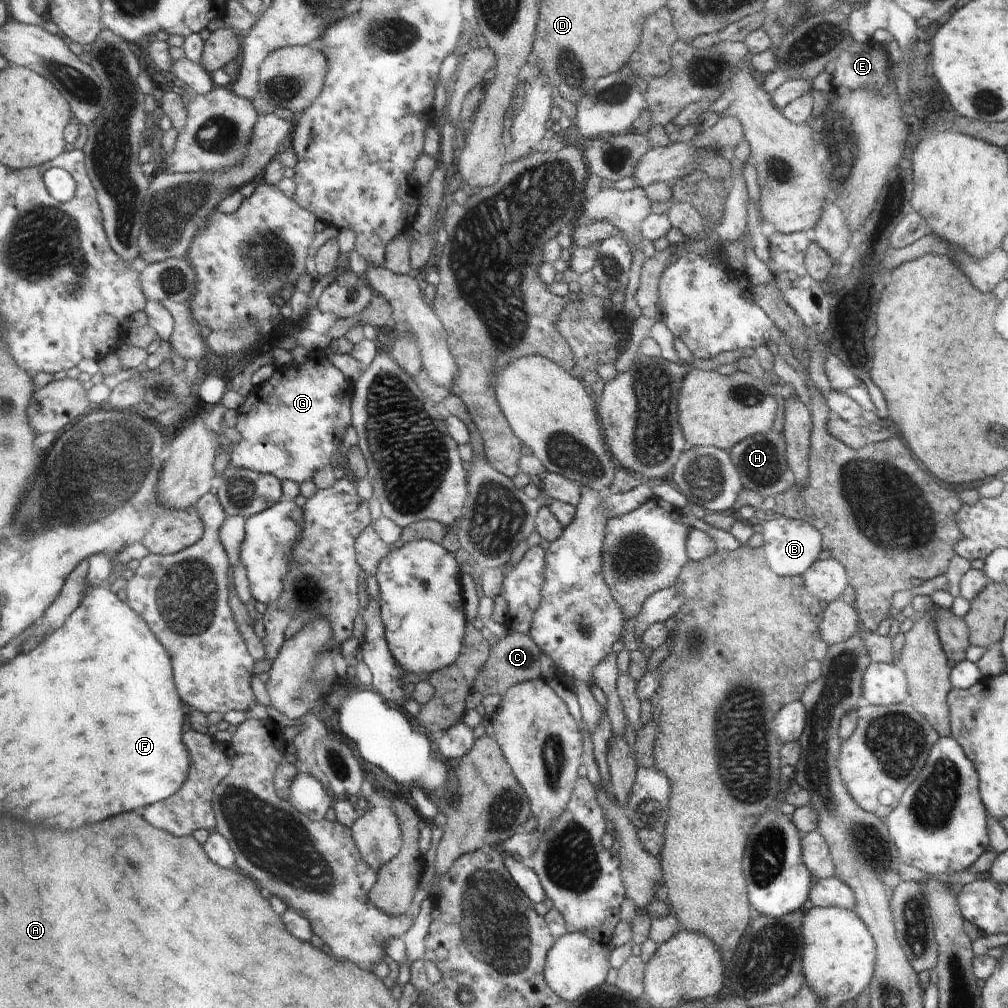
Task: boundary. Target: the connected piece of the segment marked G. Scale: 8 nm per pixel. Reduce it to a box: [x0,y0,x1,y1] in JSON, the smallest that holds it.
[229,356,350,484]

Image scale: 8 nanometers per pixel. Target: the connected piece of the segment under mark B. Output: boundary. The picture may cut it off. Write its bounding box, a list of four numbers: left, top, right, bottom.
[759,515,823,576]

